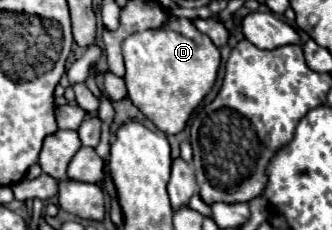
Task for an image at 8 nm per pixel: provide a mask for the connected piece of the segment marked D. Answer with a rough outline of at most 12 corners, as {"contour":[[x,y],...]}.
{"contour":[[187,18],[123,41],[131,103],[181,133],[221,53]]}

